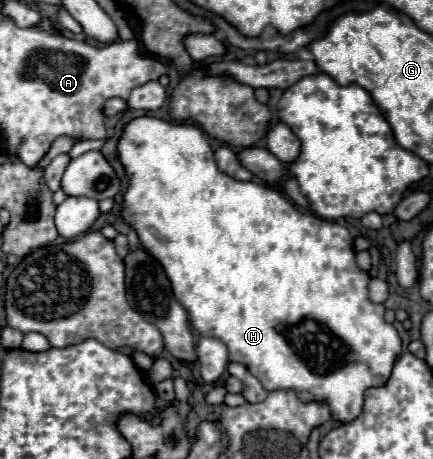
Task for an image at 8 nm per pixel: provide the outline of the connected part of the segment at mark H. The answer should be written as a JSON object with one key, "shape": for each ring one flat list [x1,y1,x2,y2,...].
{"shape":[[136,117,126,127,122,137,118,139,118,157,124,165,126,177,128,177,128,189,122,199,122,219,138,233,140,245,146,253,150,253,166,271,166,277,172,283,174,297,184,305,188,311,190,325,206,337,216,337,226,343,230,361,238,361,248,367,248,371,262,383,266,391,272,389,294,389,300,399,312,401,312,399,324,399,332,415,344,423,352,421,362,411,364,403,364,391,368,387,384,385,396,355,402,349,402,341,394,329,394,325,384,321,384,307,376,305,368,299,368,283,370,275,362,271,354,261,354,249,352,249,352,237,344,225,338,225,334,221,326,221,320,217,314,217,310,213,302,213,294,203,290,203,280,191,274,191,262,183,254,181,238,181,224,171,218,169,214,161,214,151,210,149,204,133,196,125,188,123,168,123,156,117]]}

